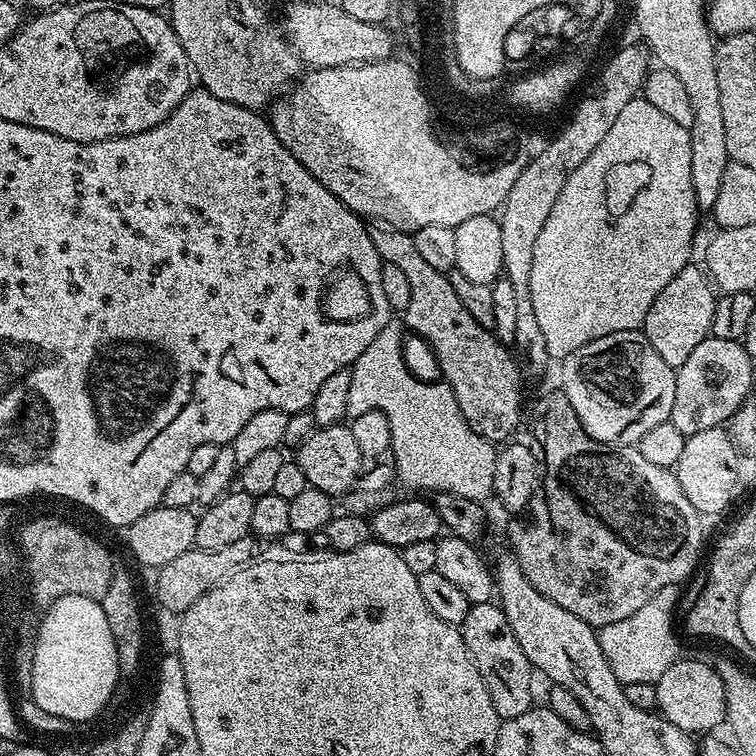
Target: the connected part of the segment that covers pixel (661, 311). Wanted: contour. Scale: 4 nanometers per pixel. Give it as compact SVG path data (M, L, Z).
M689 262L685 268L678 270L678 274L674 274L674 278L670 278L662 294L654 298L642 331L650 346L654 346L654 350L658 350L659 356L672 368L680 368L682 362L686 362L692 351L710 335L716 297L713 281L706 275L705 269L700 266L695 268L695 263Z

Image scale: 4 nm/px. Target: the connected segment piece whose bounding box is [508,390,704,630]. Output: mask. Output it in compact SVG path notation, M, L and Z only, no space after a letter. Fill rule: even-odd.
M562 390L555 391L538 397L536 405L532 408L530 447L536 455L536 471L538 473L536 489L530 505L532 517L509 526L508 540L512 543L509 544L510 551L522 566L522 574L526 574L530 586L534 586L534 590L538 590L538 594L550 598L550 602L558 602L558 606L562 606L562 610L570 610L570 614L575 614L576 617L582 618L582 622L599 630L614 622L622 622L622 618L630 618L630 614L638 614L638 610L642 610L642 606L646 606L646 602L650 602L650 598L654 598L654 594L658 594L658 590L671 584L683 585L683 580L695 570L696 563L700 560L700 547L704 544L704 528L700 525L702 516L701 513L694 510L694 506L690 506L690 498L686 498L686 494L682 494L682 486L678 486L678 478L673 469L652 465L647 458L642 458L639 447L603 444L590 438L590 434L586 434L586 430L582 430L582 422L578 422L578 414L574 414L574 406L570 406L570 398L566 398L566 394Z

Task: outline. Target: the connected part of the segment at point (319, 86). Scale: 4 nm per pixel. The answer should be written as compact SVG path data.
M389 58L372 63L334 66L333 68L312 68L305 71L287 91L277 95L270 105L270 113L272 112L270 123L274 134L278 134L278 142L282 142L282 146L286 146L286 150L290 150L290 154L294 154L294 158L298 158L298 162L302 162L302 166L306 166L306 170L310 170L310 174L314 174L314 178L318 178L318 182L322 182L322 186L326 186L326 190L334 194L334 198L341 200L357 216L367 218L372 222L392 224L404 232L413 233L422 226L457 228L462 222L466 222L466 218L478 218L478 214L495 213L503 205L518 178L514 166L502 166L500 172L492 172L492 176L472 176L472 172L464 172L464 168L452 164L452 159L444 156L440 148L436 148L435 133L428 136L428 128L433 125L431 122L433 109L428 106L428 96L424 93L423 86L420 85L419 74L406 61L396 59Z

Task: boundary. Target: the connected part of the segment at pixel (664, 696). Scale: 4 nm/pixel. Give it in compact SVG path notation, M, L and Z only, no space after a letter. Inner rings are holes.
M678 658L662 674L656 683L656 708L678 730L689 734L711 733L711 728L723 725L726 720L726 690L722 686L722 678L716 673L715 667L704 660L684 660Z

